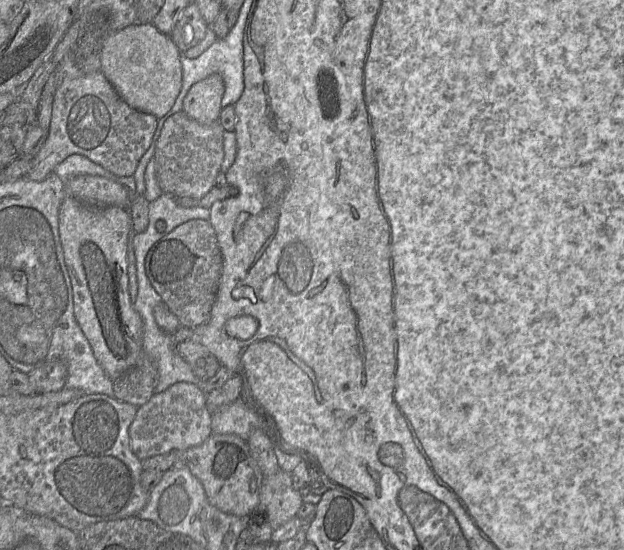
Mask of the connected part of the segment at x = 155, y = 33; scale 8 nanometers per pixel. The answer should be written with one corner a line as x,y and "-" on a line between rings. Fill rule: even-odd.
152,23
129,25
109,35
100,52
101,72
130,107
163,117
173,106
182,86
181,52
169,35
160,32

